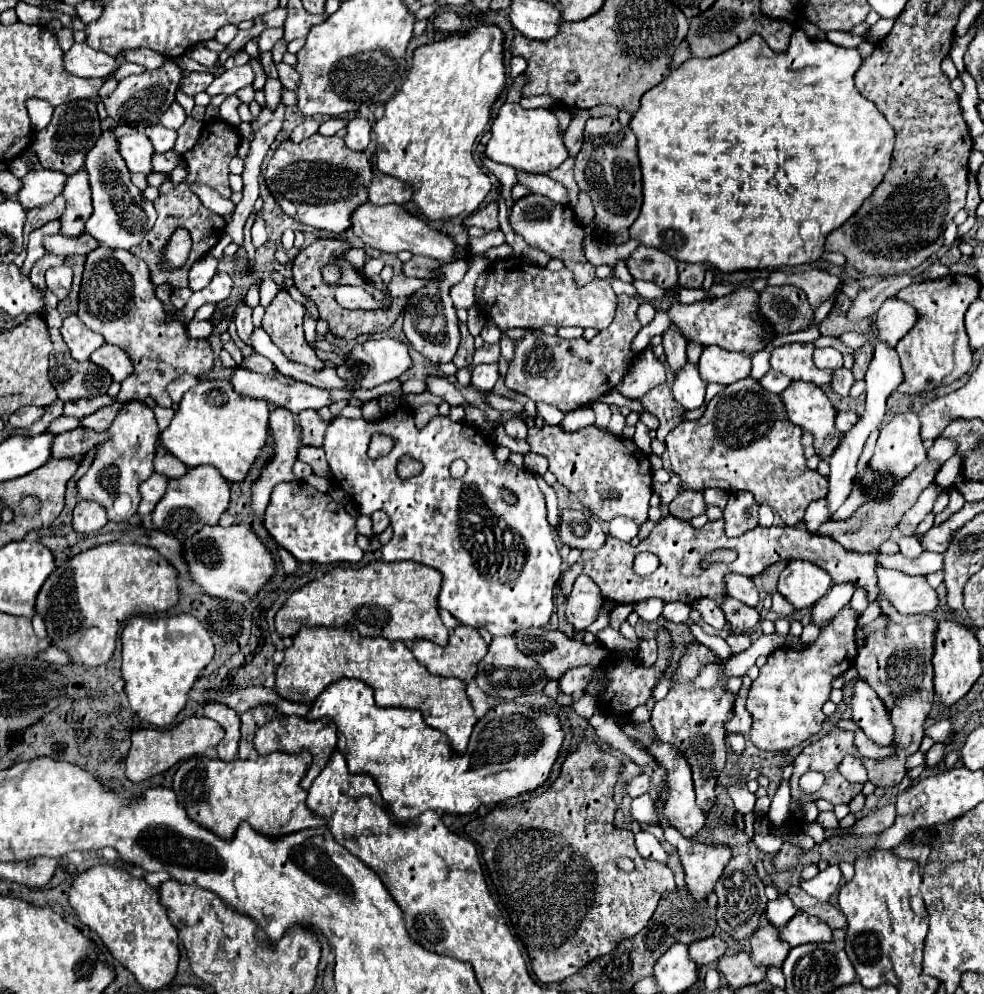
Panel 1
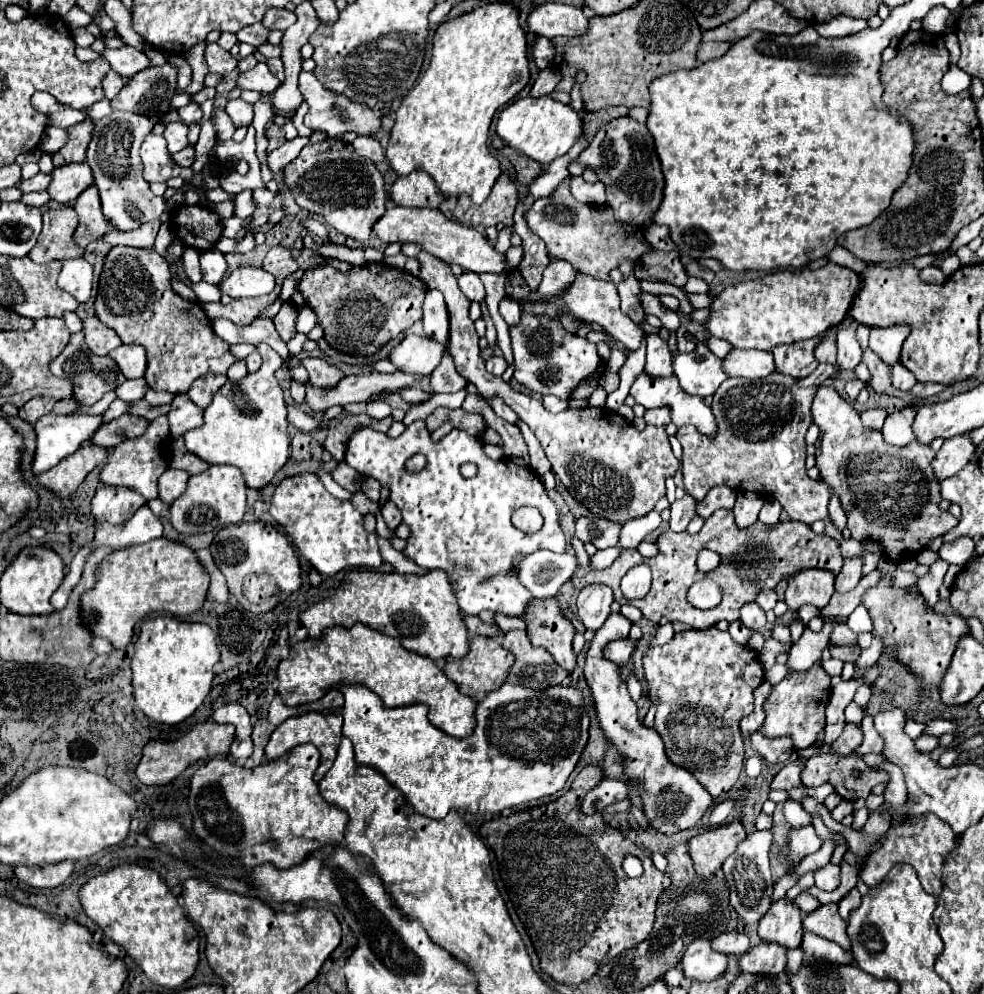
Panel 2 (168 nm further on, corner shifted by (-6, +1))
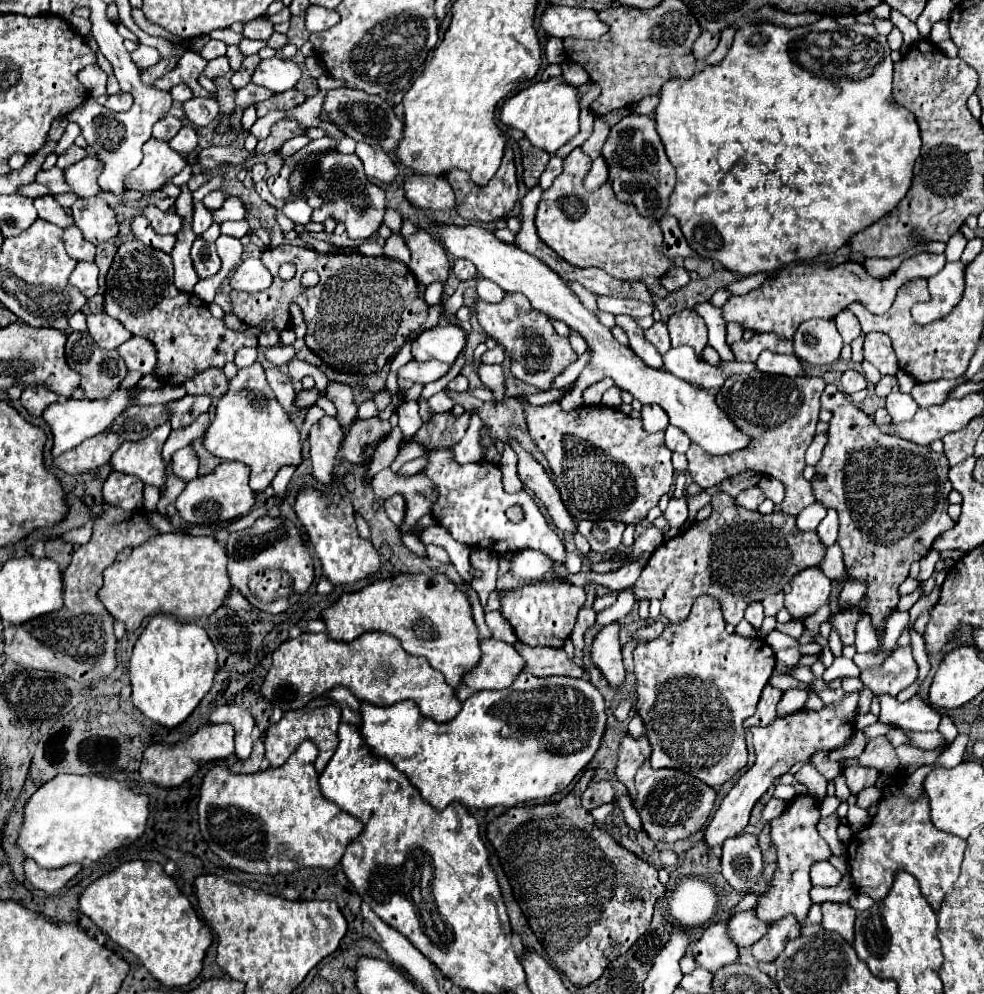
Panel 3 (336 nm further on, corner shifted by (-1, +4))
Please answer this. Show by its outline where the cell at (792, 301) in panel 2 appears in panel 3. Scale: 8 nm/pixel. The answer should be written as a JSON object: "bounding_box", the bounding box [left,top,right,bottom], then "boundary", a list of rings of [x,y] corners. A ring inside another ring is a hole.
{"bounding_box":[722,254,946,338],"boundary":[[[918,254],[906,258],[894,274],[882,280],[872,278],[858,262],[844,262],[844,264],[836,264],[834,268],[826,262],[794,264],[766,278],[760,288],[750,290],[744,296],[732,296],[722,306],[722,316],[726,324],[738,322],[744,330],[774,332],[780,338],[792,338],[796,334],[796,328],[802,324],[802,320],[810,320],[810,318],[832,320],[836,318],[838,312],[842,312],[852,302],[862,302],[872,314],[884,314],[892,306],[894,296],[904,282],[916,276],[930,278],[932,274],[940,272],[944,264],[946,264],[944,254]]]}

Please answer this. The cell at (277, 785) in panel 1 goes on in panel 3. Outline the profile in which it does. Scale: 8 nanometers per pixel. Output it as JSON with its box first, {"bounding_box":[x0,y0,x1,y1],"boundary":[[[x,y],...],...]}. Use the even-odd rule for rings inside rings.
{"bounding_box":[198,740,362,874],"boundary":[[[306,740],[280,768],[260,770],[256,774],[234,774],[226,766],[214,764],[206,772],[198,800],[200,834],[226,866],[240,868],[242,872],[250,874],[290,874],[304,866],[334,868],[340,862],[346,844],[350,844],[362,832],[362,822],[322,796],[318,774],[314,770],[316,756],[318,748]]]}

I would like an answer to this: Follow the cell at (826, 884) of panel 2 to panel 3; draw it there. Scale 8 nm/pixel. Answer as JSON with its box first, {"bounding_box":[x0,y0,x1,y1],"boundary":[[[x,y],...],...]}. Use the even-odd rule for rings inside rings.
{"bounding_box":[810,862,842,886],"boundary":[[[816,862],[810,868],[810,878],[814,886],[836,886],[842,880],[842,874],[828,862]]]}

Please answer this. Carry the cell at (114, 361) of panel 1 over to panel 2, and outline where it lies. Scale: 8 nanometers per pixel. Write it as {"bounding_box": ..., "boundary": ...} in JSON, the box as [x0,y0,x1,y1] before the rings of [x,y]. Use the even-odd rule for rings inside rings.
{"bounding_box":[109,345,147,379],"boundary":[[[121,345],[109,353],[113,361],[121,367],[123,375],[127,379],[139,379],[145,375],[147,369],[147,357],[145,357],[145,347],[141,345]]]}

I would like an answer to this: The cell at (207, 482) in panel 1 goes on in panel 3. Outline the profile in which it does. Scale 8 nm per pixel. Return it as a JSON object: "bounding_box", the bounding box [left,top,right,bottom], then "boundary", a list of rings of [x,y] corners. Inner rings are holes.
{"bounding_box":[174,462,254,526],"boundary":[[[220,462],[210,474],[190,480],[174,502],[180,520],[184,520],[186,524],[218,526],[234,518],[246,516],[254,506],[254,492],[248,486],[248,474],[250,468],[242,462]]]}

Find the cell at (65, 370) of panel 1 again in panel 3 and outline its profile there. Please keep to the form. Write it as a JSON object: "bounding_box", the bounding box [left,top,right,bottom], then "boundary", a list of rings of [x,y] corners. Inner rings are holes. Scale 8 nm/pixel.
{"bounding_box":[66,332,128,400],"boundary":[[[86,332],[68,334],[66,360],[68,360],[68,366],[82,376],[80,388],[84,390],[84,398],[88,398],[88,400],[100,400],[100,398],[110,396],[118,388],[118,384],[124,380],[124,376],[128,374],[124,360],[118,356],[118,352],[116,350],[102,350]],[[100,362],[102,362],[102,368],[100,368]]]}

